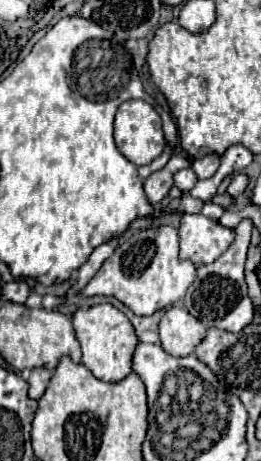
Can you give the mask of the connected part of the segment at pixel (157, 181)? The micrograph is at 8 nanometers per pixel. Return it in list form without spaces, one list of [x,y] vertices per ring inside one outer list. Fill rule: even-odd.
[[[172,156],[170,162],[168,162],[162,170],[150,174],[150,176],[146,178],[146,182],[144,182],[144,192],[146,192],[148,202],[154,204],[154,206],[158,206],[158,204],[166,198],[168,190],[170,190],[172,184],[174,184],[174,180],[172,180],[174,172],[176,172],[176,170],[182,170],[182,168],[188,168],[188,166],[190,166],[190,162],[184,160],[182,156]]]

